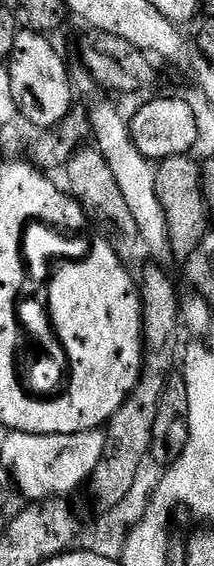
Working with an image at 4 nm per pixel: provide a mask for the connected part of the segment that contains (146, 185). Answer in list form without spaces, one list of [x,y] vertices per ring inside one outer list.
[[[99,105],[95,110],[90,110],[89,116],[94,144],[99,153],[105,155],[109,171],[113,171],[113,179],[117,179],[117,187],[121,187],[121,195],[125,195],[125,207],[129,207],[139,228],[138,240],[144,241],[153,252],[166,254],[169,249],[167,220],[155,190],[156,166],[145,155],[141,155],[141,151],[135,146],[135,140],[131,137],[128,118],[123,118],[113,106]]]

